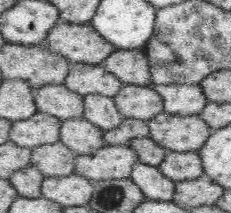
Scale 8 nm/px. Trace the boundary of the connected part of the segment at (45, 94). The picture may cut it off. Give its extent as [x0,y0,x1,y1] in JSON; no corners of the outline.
[33,85,84,120]

